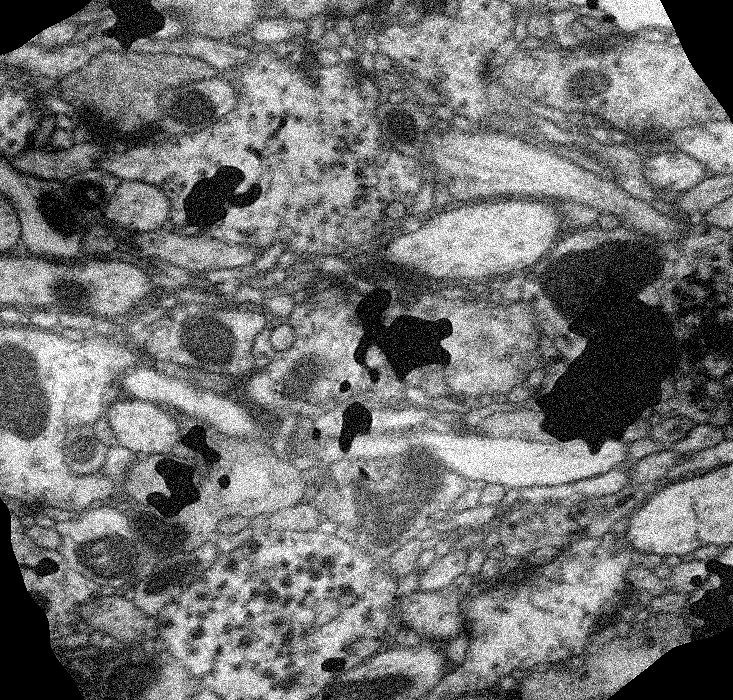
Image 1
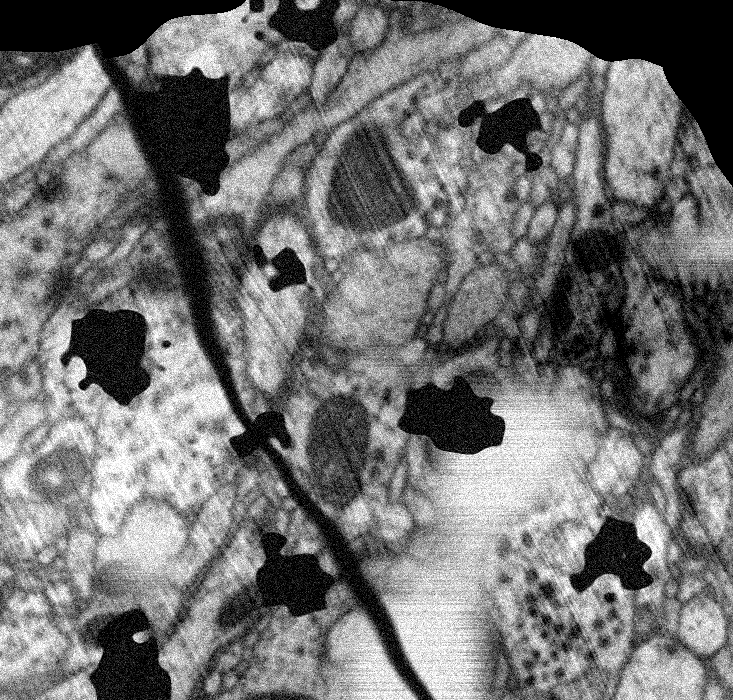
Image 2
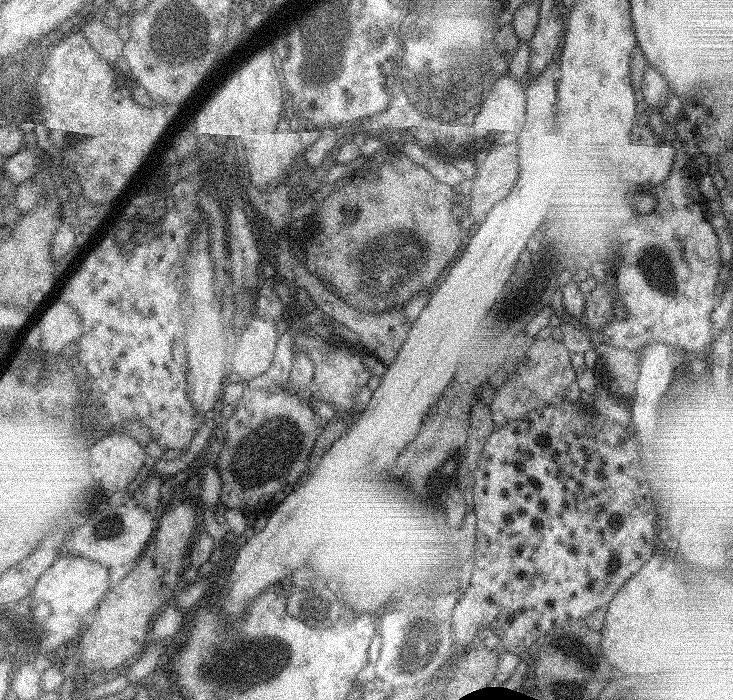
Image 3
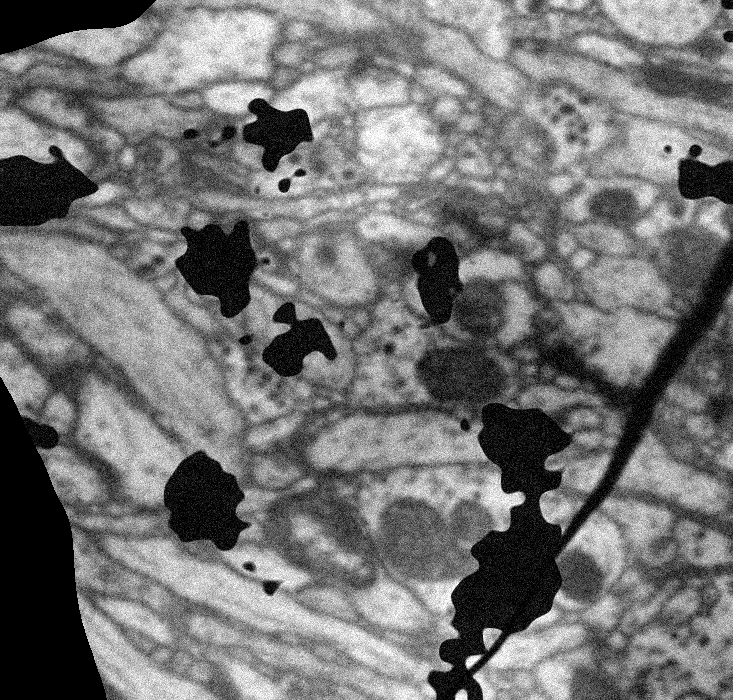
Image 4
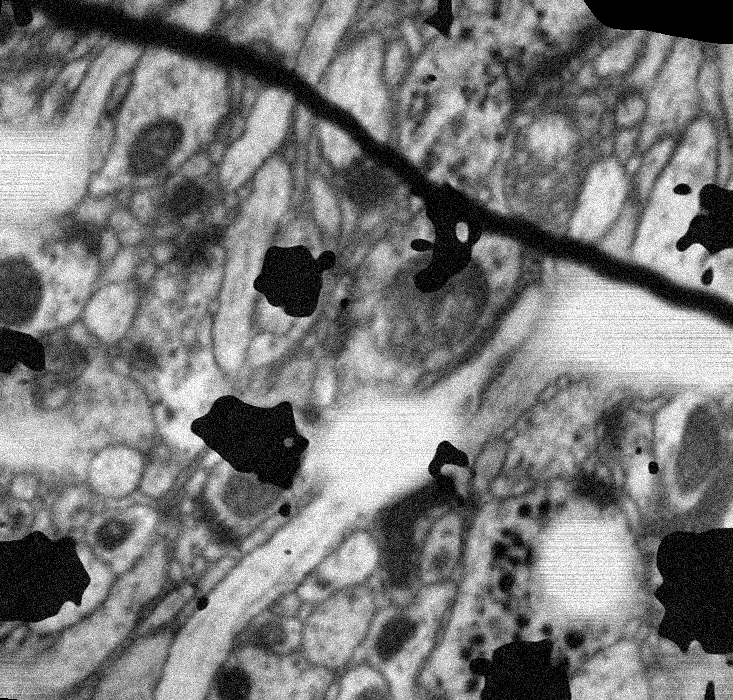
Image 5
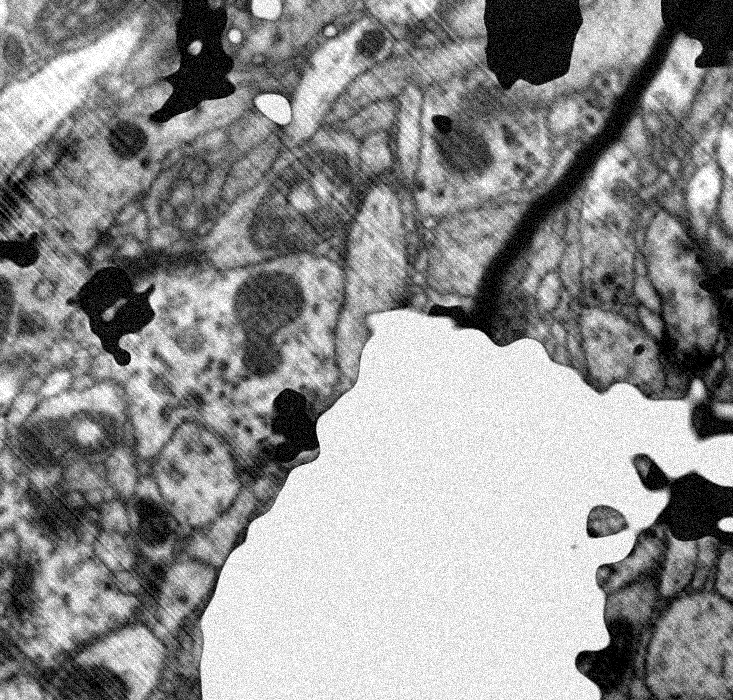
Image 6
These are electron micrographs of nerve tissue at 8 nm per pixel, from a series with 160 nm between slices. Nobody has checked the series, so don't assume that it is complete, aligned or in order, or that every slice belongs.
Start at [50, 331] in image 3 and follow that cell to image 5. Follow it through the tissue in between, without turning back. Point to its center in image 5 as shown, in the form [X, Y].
[111, 312]

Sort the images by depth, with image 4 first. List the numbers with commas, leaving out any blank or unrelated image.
4, 6, 2, 1, 3, 5

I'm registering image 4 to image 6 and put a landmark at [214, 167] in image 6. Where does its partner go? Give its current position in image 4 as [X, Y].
[309, 630]

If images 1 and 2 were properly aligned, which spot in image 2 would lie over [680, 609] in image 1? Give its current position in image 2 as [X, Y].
[717, 219]

